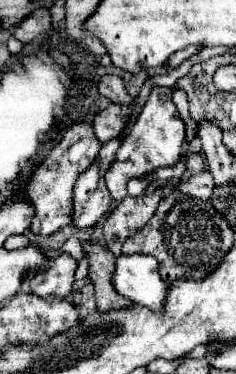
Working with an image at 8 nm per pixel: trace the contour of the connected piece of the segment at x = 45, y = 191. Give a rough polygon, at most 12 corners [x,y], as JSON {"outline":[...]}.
{"outline":[[93,112],[23,186],[31,232],[71,224],[71,190],[97,158]]}

